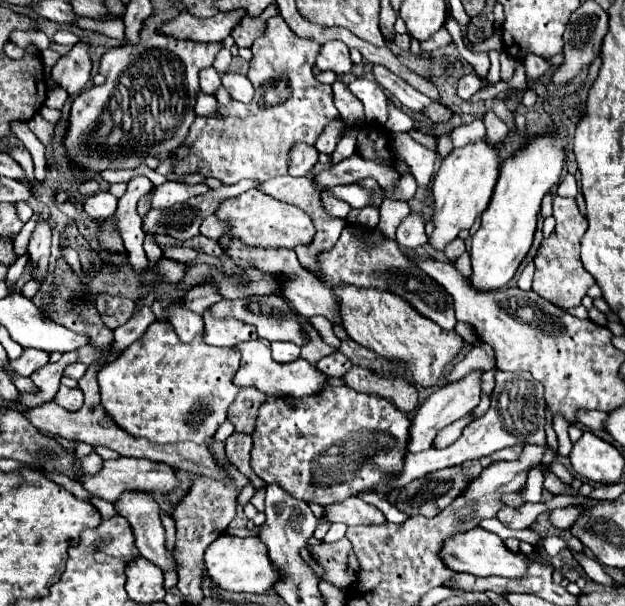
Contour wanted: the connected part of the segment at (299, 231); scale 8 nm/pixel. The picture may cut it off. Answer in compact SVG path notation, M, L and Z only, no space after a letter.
M251 188L245 194L235 198L227 198L215 210L215 216L221 222L227 222L225 234L219 238L219 246L225 248L231 238L239 238L245 246L277 246L277 248L295 248L299 244L307 244L315 236L315 226L311 218L297 206L285 204L281 200L271 198L259 188Z

